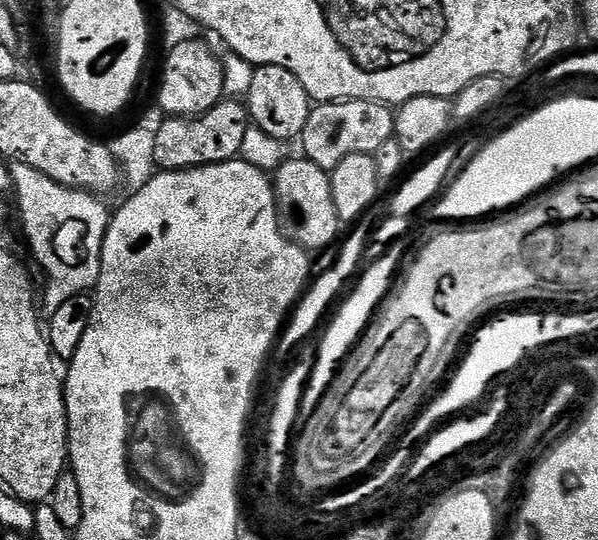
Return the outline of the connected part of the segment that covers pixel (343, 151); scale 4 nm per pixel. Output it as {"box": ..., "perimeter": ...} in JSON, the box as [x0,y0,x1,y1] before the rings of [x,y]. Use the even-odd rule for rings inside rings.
{"box":[299,102,395,172],"perimeter":[[[326,102],[314,105],[299,139],[304,157],[319,168],[332,172],[347,156],[356,154],[376,155],[387,140],[395,134],[395,114],[384,102]]]}

